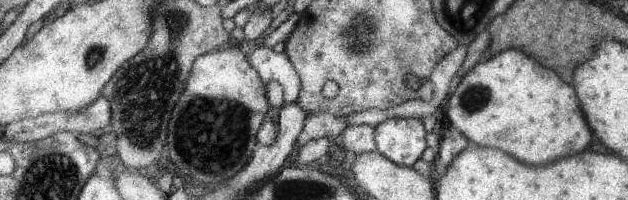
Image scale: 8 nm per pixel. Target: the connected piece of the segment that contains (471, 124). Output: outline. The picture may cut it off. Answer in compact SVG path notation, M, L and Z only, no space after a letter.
M507 49L493 55L489 60L477 63L458 82L446 104L446 118L450 126L456 128L470 144L498 148L528 166L550 164L550 158L572 156L584 150L590 140L594 141L594 135L581 113L573 87L565 84L552 70L540 67L520 49Z

